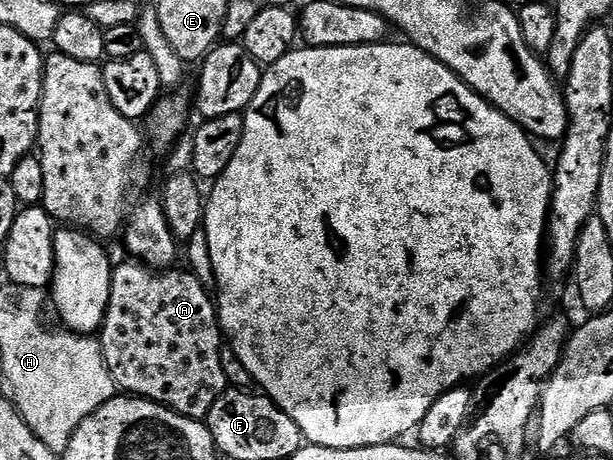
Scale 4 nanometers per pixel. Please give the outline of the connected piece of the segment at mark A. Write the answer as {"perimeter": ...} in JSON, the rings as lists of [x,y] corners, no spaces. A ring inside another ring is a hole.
{"perimeter":[[[126,259],[114,266],[111,271],[111,290],[109,291],[109,307],[107,314],[103,320],[103,328],[97,334],[97,340],[101,348],[103,348],[103,358],[109,367],[109,375],[113,375],[116,386],[124,394],[143,397],[146,401],[155,401],[159,405],[163,405],[166,409],[171,409],[175,413],[185,415],[194,421],[203,421],[209,415],[209,411],[213,411],[213,403],[217,403],[217,399],[222,393],[229,388],[225,372],[221,367],[221,349],[225,345],[223,331],[219,327],[219,310],[216,302],[209,294],[208,286],[203,285],[197,279],[197,275],[188,271],[186,268],[168,267],[164,270],[153,269],[149,265],[142,264],[134,259]]]}

